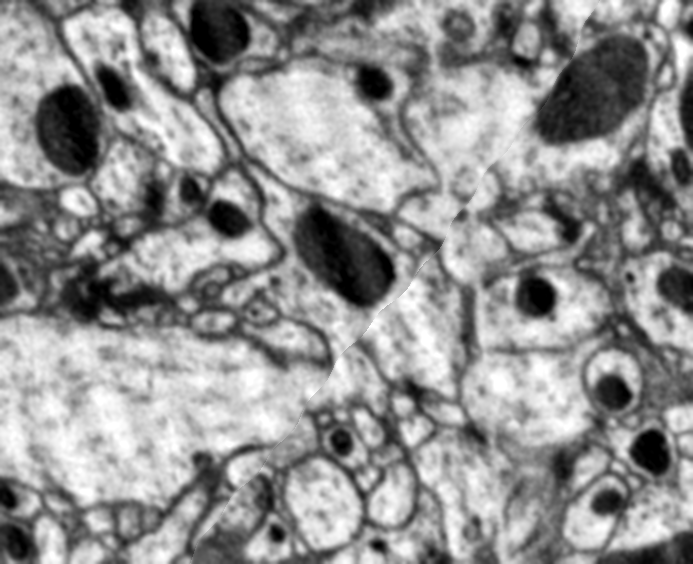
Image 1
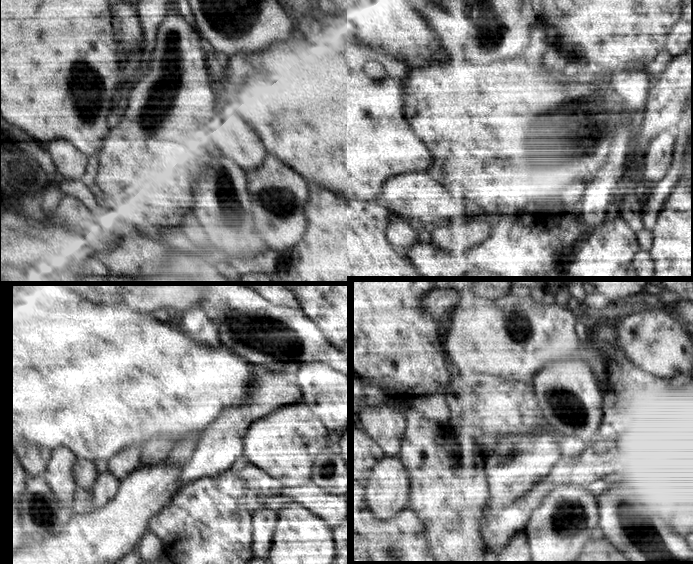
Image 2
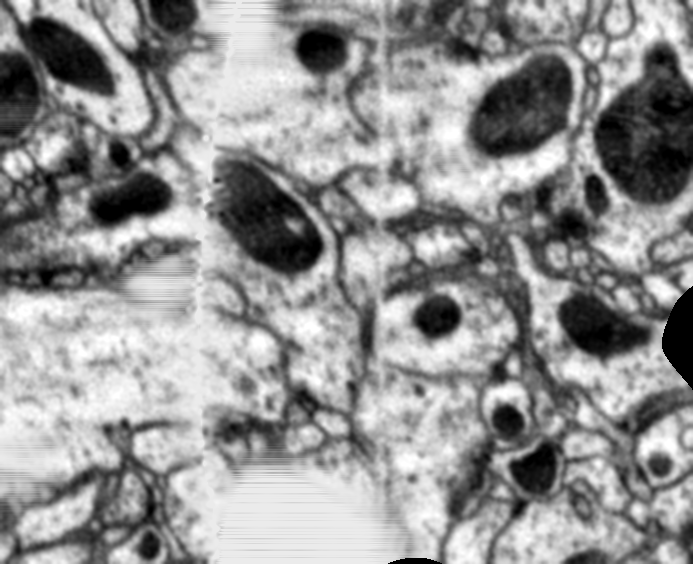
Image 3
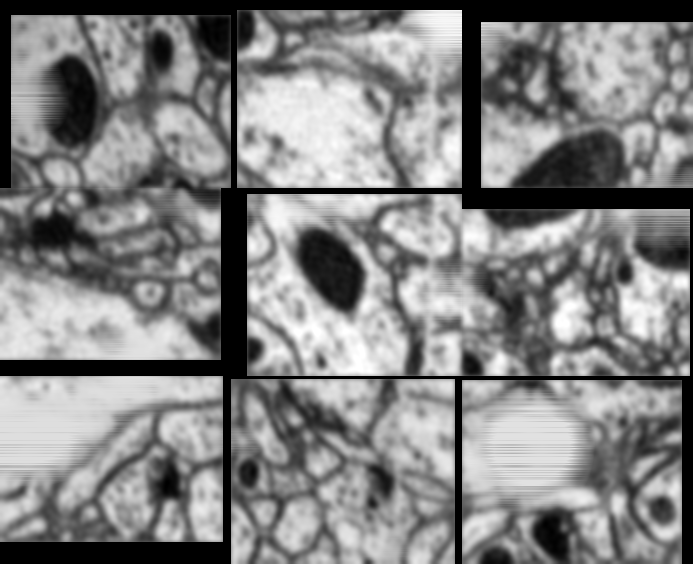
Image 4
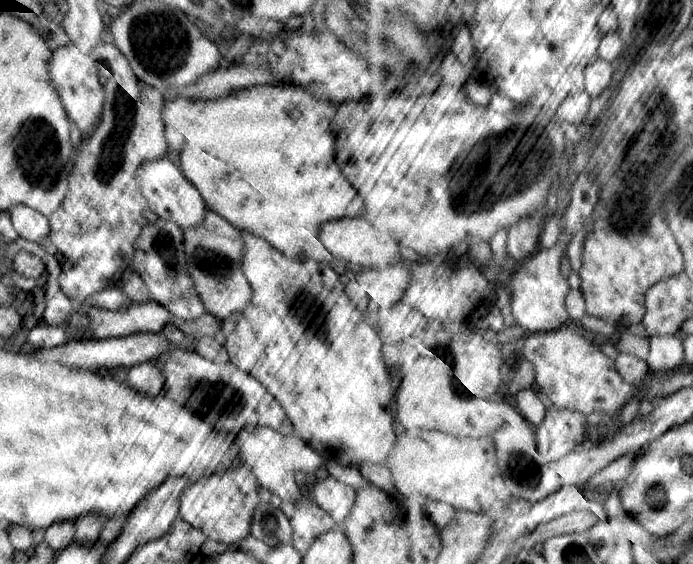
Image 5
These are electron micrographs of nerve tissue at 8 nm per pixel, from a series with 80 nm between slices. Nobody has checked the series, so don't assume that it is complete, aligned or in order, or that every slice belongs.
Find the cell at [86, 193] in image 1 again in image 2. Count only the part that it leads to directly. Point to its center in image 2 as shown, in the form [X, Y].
[69, 162]

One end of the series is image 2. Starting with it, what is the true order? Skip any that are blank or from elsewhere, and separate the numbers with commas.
2, 5, 4, 1, 3

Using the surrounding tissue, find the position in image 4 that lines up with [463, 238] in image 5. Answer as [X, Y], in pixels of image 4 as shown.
[496, 251]

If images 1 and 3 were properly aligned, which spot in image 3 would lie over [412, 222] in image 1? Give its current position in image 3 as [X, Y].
[343, 197]

